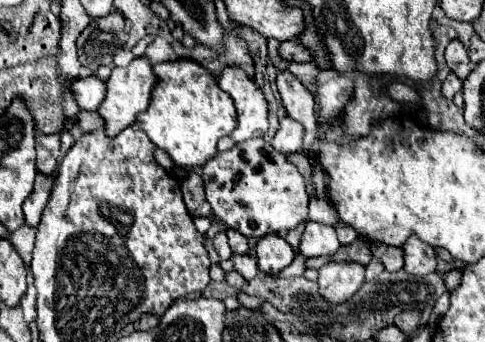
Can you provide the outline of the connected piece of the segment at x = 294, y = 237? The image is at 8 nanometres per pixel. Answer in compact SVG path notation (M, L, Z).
M299 224L297 228L293 228L293 230L289 230L289 232L281 232L279 236L285 238L285 240L295 248L295 252L297 252L297 250L299 250L299 242L301 242L301 234L303 234L303 228L305 228L305 224Z

